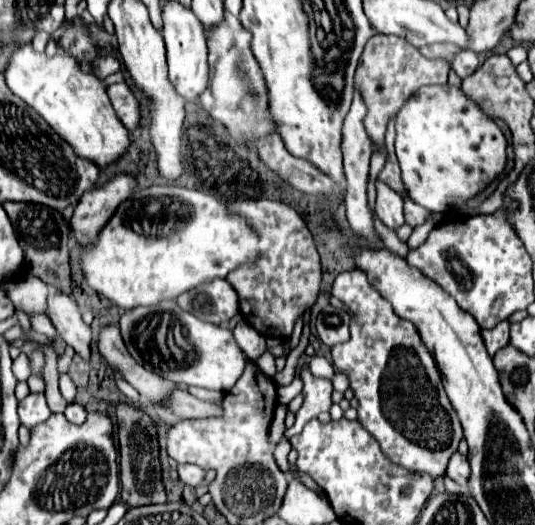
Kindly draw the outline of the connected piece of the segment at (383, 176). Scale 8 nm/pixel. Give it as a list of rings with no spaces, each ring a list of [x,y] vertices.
[[[394,119],[388,123],[386,137],[390,137],[390,145],[388,145],[388,141],[384,141],[384,147],[386,147],[388,157],[386,157],[386,165],[384,165],[384,169],[380,171],[378,179],[380,179],[380,181],[384,181],[384,183],[388,183],[388,185],[390,185],[394,191],[398,191],[400,195],[406,195],[404,185],[402,185],[402,179],[400,179],[398,159],[396,159],[396,155],[394,155]]]

